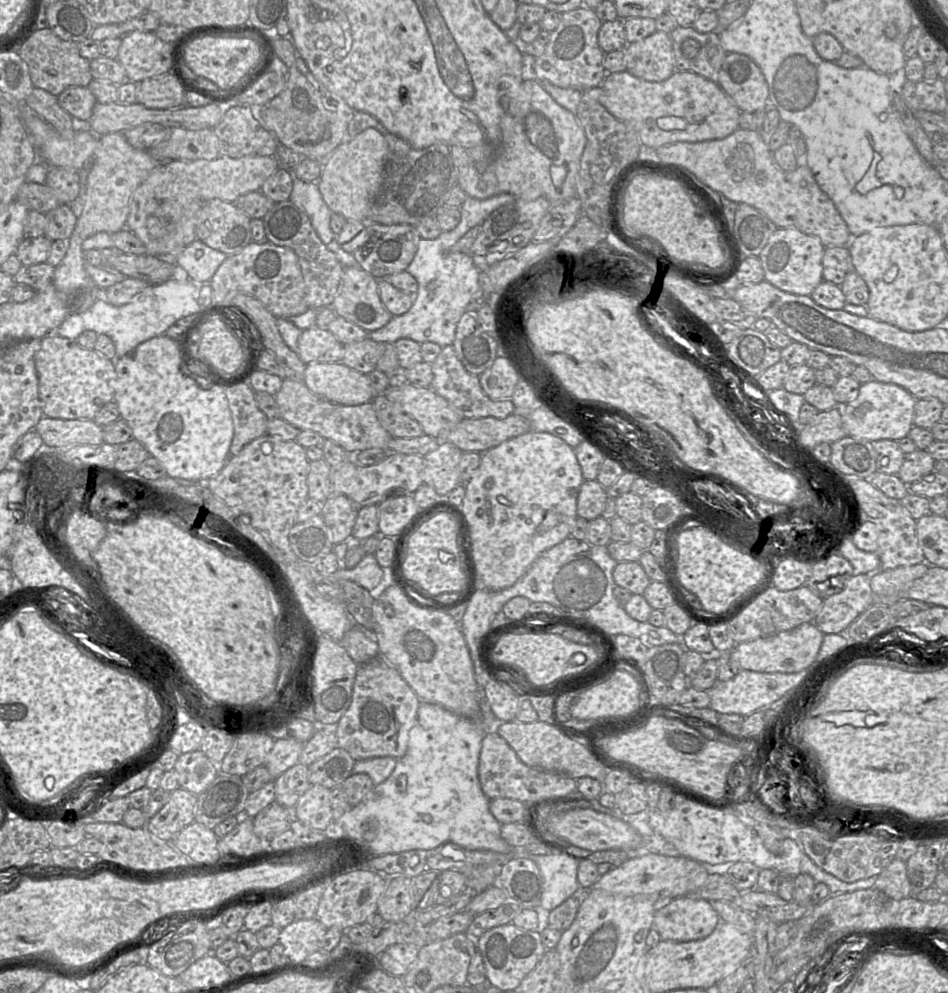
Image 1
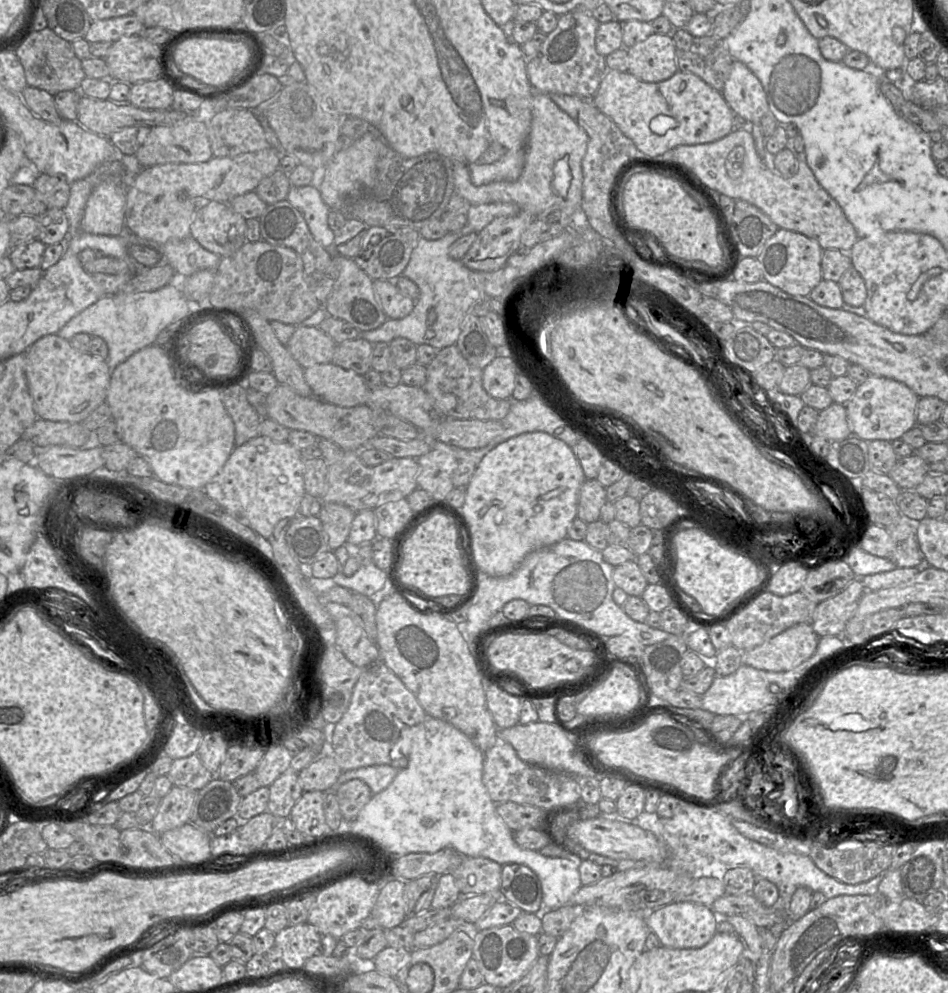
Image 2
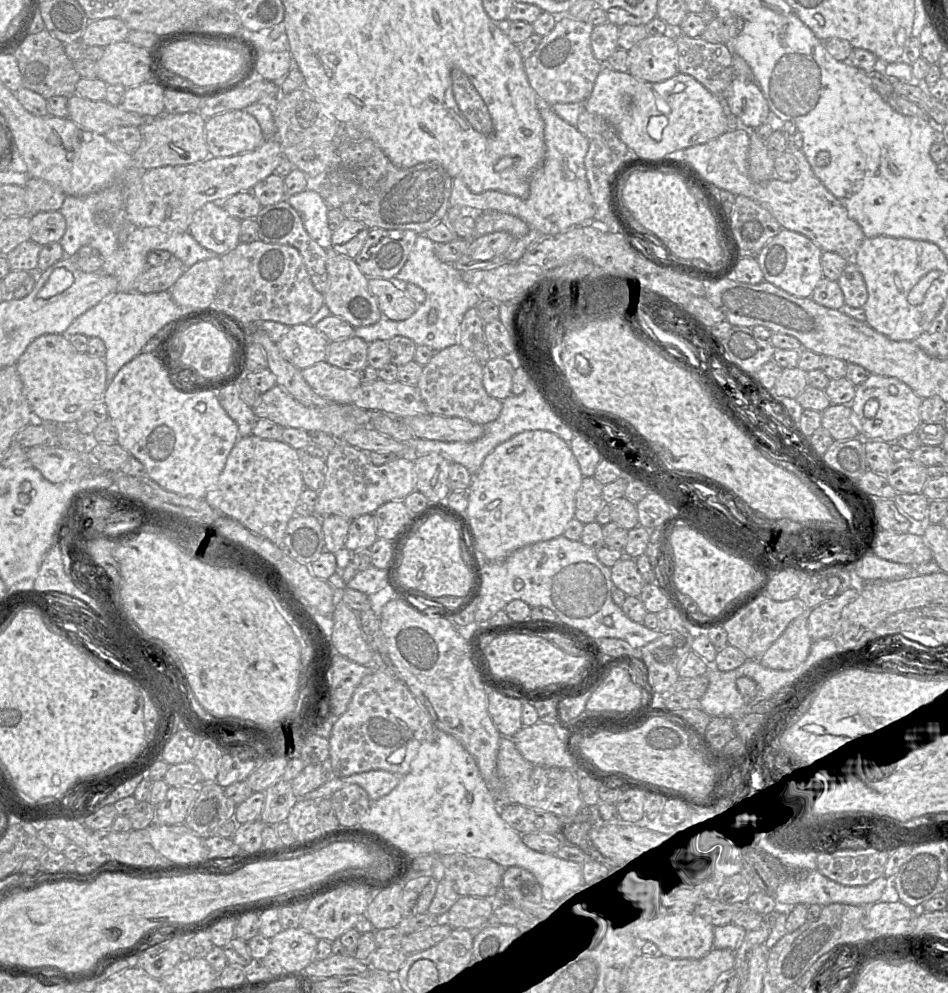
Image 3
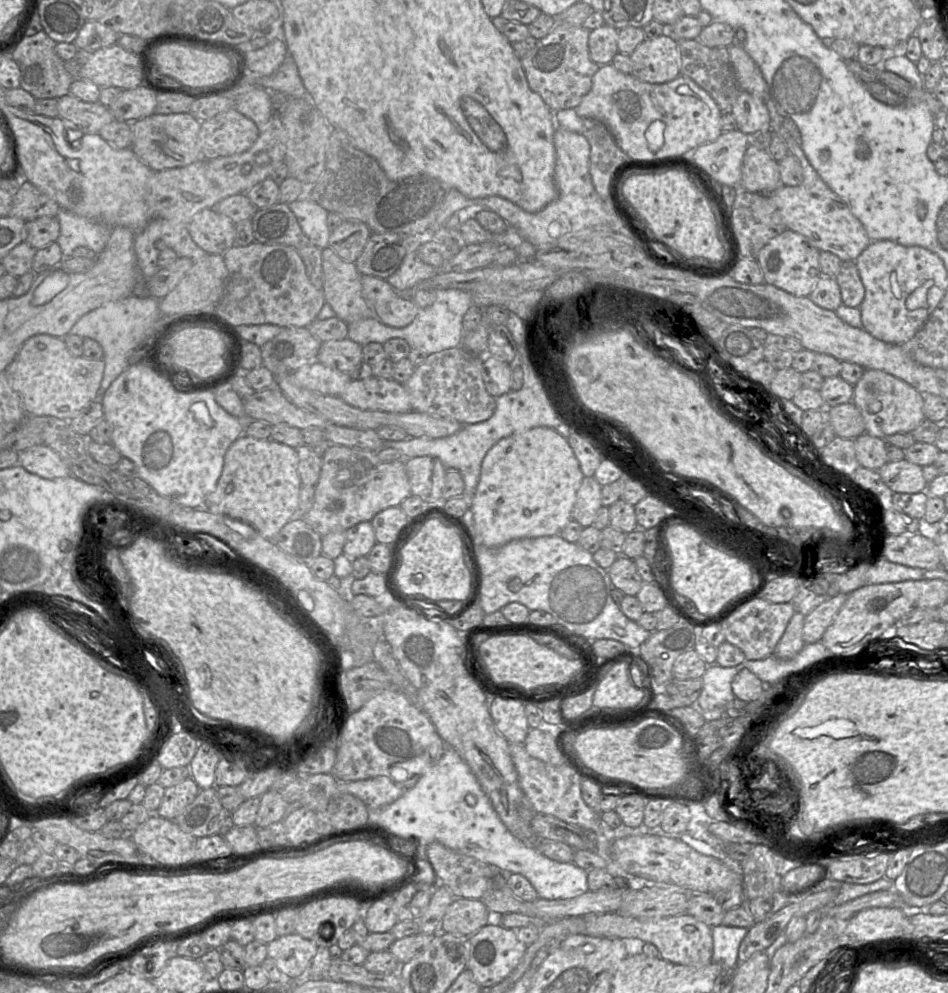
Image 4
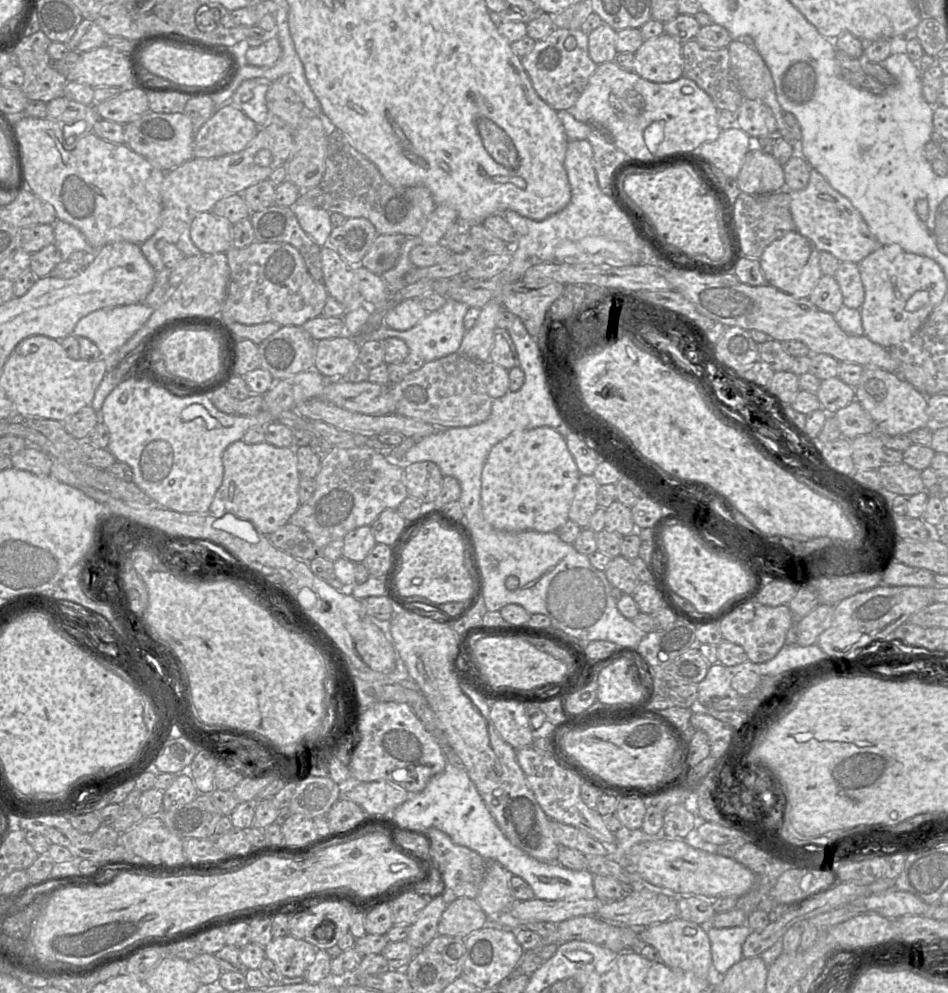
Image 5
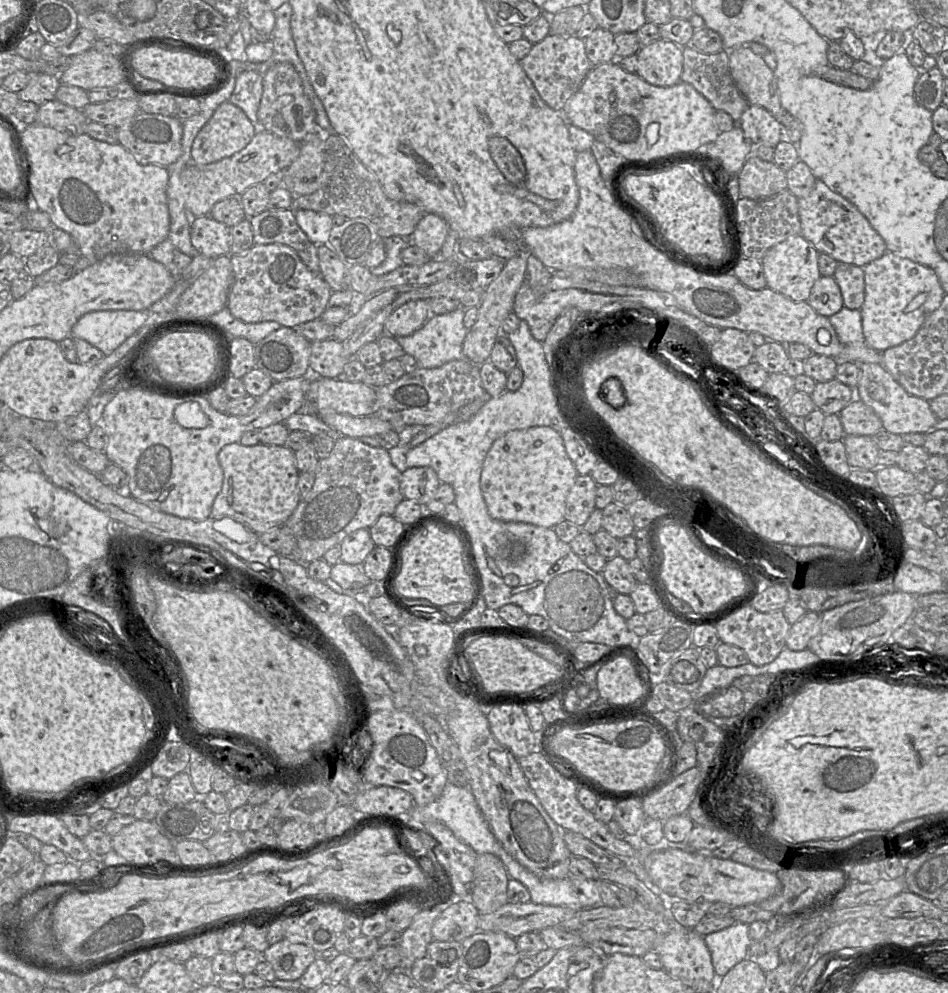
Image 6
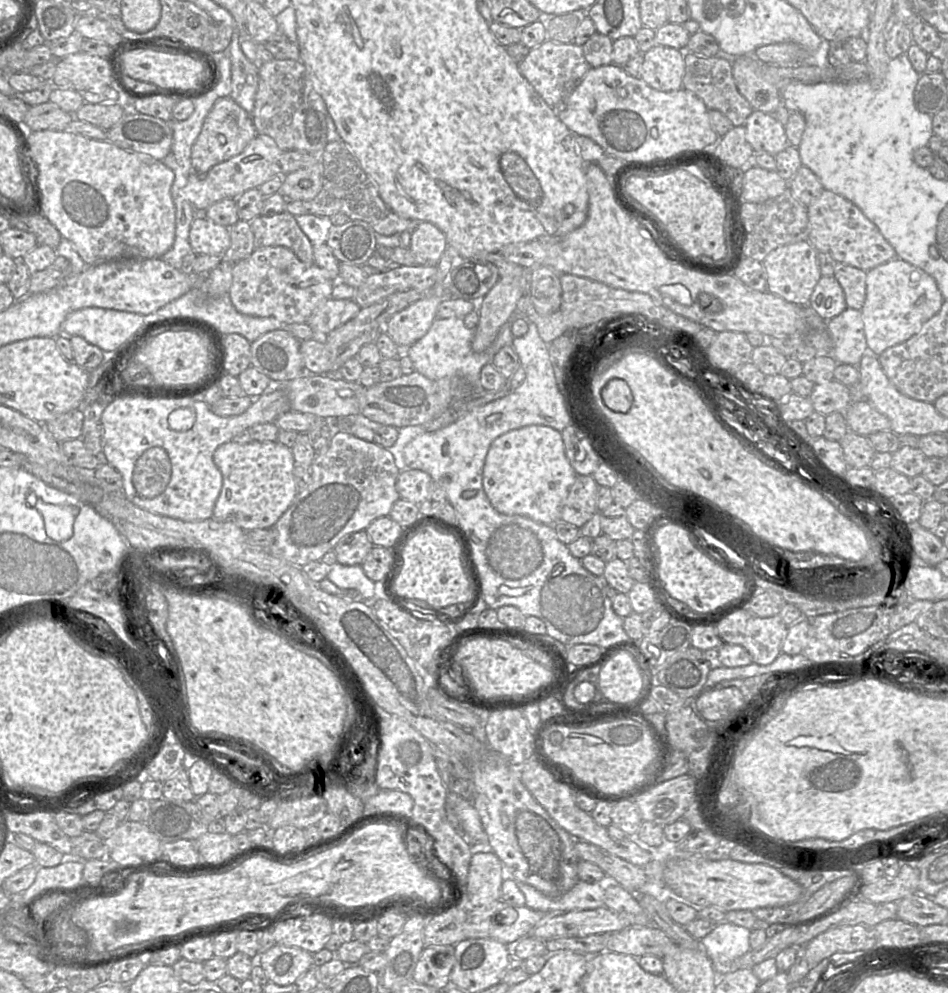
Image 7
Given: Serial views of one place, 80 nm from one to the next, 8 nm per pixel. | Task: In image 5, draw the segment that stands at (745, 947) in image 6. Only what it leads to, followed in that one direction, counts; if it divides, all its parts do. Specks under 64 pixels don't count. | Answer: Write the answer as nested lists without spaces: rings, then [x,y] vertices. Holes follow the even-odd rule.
[[[747,924],[732,928],[707,927],[715,977],[722,977],[743,959],[742,946],[750,933]]]

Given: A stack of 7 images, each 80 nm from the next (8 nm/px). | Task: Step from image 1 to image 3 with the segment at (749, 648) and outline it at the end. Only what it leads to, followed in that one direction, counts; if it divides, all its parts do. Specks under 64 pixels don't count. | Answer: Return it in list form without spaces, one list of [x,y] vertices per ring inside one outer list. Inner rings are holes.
[[[807,613],[790,622],[778,639],[757,659],[773,670],[791,670],[803,663],[810,652],[812,638],[808,633]]]

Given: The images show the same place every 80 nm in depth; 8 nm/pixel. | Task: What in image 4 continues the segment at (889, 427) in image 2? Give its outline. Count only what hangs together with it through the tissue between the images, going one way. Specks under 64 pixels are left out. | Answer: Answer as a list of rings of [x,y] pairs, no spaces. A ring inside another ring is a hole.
[[[865,369],[861,379],[854,385],[852,402],[858,407],[865,423],[865,432],[871,436],[886,439],[897,433],[911,433],[926,418],[923,412],[924,397],[907,382],[881,370]]]

